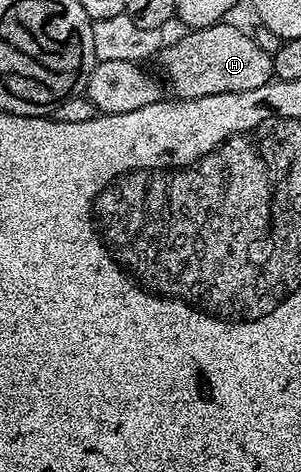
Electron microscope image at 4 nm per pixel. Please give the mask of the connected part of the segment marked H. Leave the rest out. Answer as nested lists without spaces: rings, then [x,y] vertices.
[[[227,24],[184,32],[184,37],[177,38],[158,54],[162,76],[176,98],[192,101],[209,95],[257,91],[257,87],[271,84],[275,77],[272,54],[261,51],[250,32]]]

